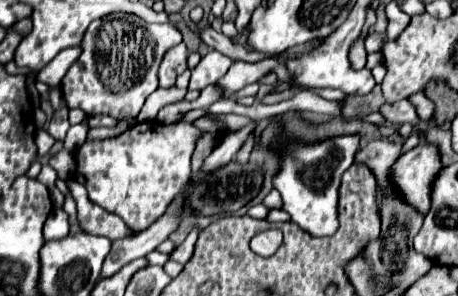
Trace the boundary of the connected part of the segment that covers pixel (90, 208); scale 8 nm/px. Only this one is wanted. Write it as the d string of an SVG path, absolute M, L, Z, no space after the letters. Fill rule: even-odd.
M68 179L68 189L72 191L72 195L78 203L78 225L86 233L104 235L108 239L124 239L124 237L134 235L134 231L128 225L124 225L124 221L118 215L112 215L112 213L104 211L102 207L98 207L96 203L92 203L88 199L84 185L80 185L74 179Z

